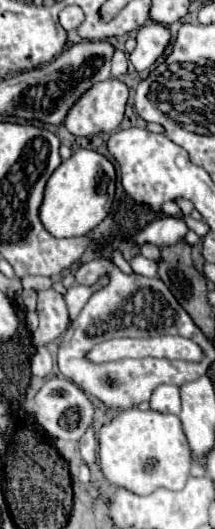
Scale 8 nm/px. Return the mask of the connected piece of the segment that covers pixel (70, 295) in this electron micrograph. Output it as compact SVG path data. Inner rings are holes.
M107 279L99 281L95 287L81 287L81 285L73 285L71 289L67 289L67 293L65 293L65 301L67 301L67 309L69 309L69 319L71 319L71 321L79 315L79 311L81 311L81 307L83 307L83 303L89 299L89 295L91 295L95 289L99 289L101 285L105 285L105 283L107 283Z

